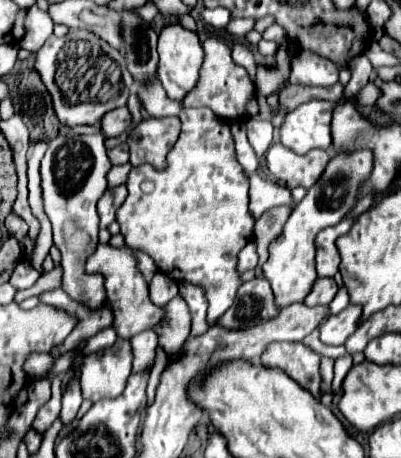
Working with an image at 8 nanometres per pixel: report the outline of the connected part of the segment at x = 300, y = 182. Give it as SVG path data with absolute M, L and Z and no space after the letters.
M281 142L271 144L267 150L267 170L281 180L287 188L311 188L317 180L319 174L323 172L323 166L329 162L329 152L315 148L309 150L307 154L295 154Z

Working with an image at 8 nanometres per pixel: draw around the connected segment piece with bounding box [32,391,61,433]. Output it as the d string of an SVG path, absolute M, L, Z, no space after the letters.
M51 392L51 398L44 406L41 407L32 424L32 428L40 433L43 433L51 426L51 424L59 416L61 410L61 392Z

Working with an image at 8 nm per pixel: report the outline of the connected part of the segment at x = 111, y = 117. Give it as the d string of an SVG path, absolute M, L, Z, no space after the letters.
M121 106L121 108L107 112L101 120L101 128L103 128L105 136L119 136L129 126L131 126L131 112L129 112L127 106Z

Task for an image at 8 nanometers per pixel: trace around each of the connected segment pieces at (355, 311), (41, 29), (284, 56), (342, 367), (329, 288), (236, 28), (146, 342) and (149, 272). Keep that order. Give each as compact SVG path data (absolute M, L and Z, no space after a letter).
M347 306L337 316L329 316L327 322L321 324L321 342L329 346L345 344L345 340L357 330L361 310L357 306Z
M33 4L31 10L27 8L25 36L21 40L21 48L29 50L29 52L37 52L51 34L53 34L53 20L49 18L49 14L39 10L37 4Z
M287 42L279 46L275 62L277 68L275 70L267 70L263 66L257 68L257 80L255 80L255 88L259 94L263 96L271 96L273 92L277 92L287 80L289 80L289 62L293 58L293 52L287 50Z
M343 357L342 359L337 359L335 361L334 378L331 383L331 390L333 391L334 396L341 390L343 380L352 366L353 360L348 357Z
M317 278L311 294L305 298L307 306L329 306L329 302L335 298L339 286L333 278Z
M241 18L241 20L231 20L229 24L227 24L227 32L231 34L231 36L237 36L237 38L243 38L249 30L253 30L253 24L255 22L251 22L251 20L247 20L247 18Z
M145 330L131 338L133 346L133 372L151 372L155 366L155 350L157 350L157 334L153 330Z
M137 254L137 258L139 258L139 270L143 272L145 280L149 282L149 280L155 276L157 266L155 266L155 262L153 262L151 258L147 258L147 254Z

